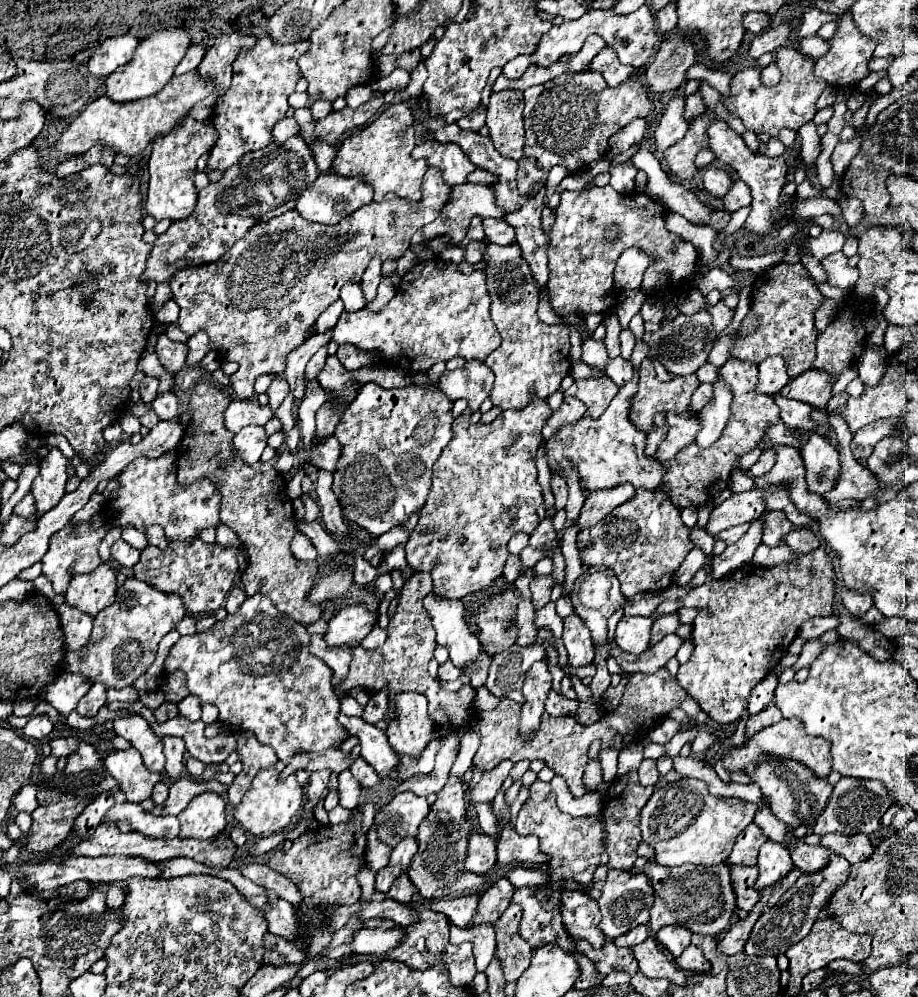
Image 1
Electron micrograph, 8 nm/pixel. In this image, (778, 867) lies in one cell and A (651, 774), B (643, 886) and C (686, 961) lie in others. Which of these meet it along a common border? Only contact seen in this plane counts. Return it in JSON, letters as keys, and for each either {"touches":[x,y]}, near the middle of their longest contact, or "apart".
{"A":"apart","B":"apart","C":"apart"}

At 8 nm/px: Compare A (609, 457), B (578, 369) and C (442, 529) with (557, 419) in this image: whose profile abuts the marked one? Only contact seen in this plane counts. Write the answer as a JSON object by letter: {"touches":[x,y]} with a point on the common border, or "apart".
{"A":{"touches":[561,426]},"B":"apart","C":{"touches":[545,423]}}

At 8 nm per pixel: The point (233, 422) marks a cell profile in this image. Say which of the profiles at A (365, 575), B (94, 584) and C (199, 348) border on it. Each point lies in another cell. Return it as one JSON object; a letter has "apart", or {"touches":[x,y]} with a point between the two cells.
{"A":"apart","B":"apart","C":"apart"}

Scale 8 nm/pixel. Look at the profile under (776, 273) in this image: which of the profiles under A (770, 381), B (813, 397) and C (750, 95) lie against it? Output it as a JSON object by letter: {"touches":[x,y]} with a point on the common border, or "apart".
{"A":{"touches":[783,361]},"B":{"touches":[802,373]},"C":"apart"}

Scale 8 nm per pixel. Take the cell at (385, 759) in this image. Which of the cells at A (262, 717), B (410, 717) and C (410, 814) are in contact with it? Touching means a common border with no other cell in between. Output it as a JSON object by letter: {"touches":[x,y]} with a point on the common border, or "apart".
{"A":{"touches":[340,723]},"B":{"touches":[390,745]},"C":"apart"}

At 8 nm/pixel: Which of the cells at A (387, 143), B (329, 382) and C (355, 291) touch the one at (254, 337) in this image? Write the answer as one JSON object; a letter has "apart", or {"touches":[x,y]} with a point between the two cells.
{"A":{"touches":[404,197]},"B":"apart","C":{"touches":[347,282]}}

